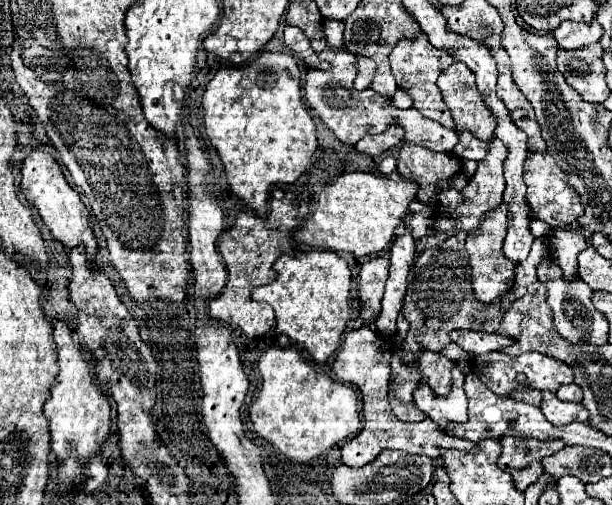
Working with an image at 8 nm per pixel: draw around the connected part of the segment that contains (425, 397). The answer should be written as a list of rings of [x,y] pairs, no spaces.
[[[454,363],[452,367],[452,387],[450,393],[440,397],[434,395],[428,383],[422,383],[414,389],[414,401],[416,407],[430,417],[440,429],[446,427],[448,421],[462,423],[468,417],[468,397],[464,393],[464,373],[462,369]]]

